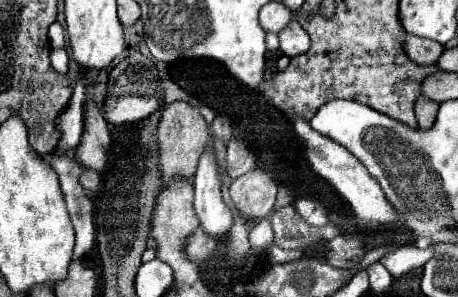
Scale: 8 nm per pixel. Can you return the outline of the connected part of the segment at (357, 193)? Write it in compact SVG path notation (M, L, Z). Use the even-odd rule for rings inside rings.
M295 119L293 127L295 127L295 133L305 143L307 159L309 159L313 171L317 175L321 175L325 181L329 181L335 187L335 191L349 201L349 205L353 207L353 211L359 219L375 221L381 225L401 221L401 219L395 219L395 211L391 211L391 203L387 203L387 199L383 199L383 189L379 187L379 183L375 183L375 179L371 179L371 175L367 175L367 169L355 159L355 155L351 155L349 151L343 151L343 147L339 147L339 143L313 131L305 119Z

